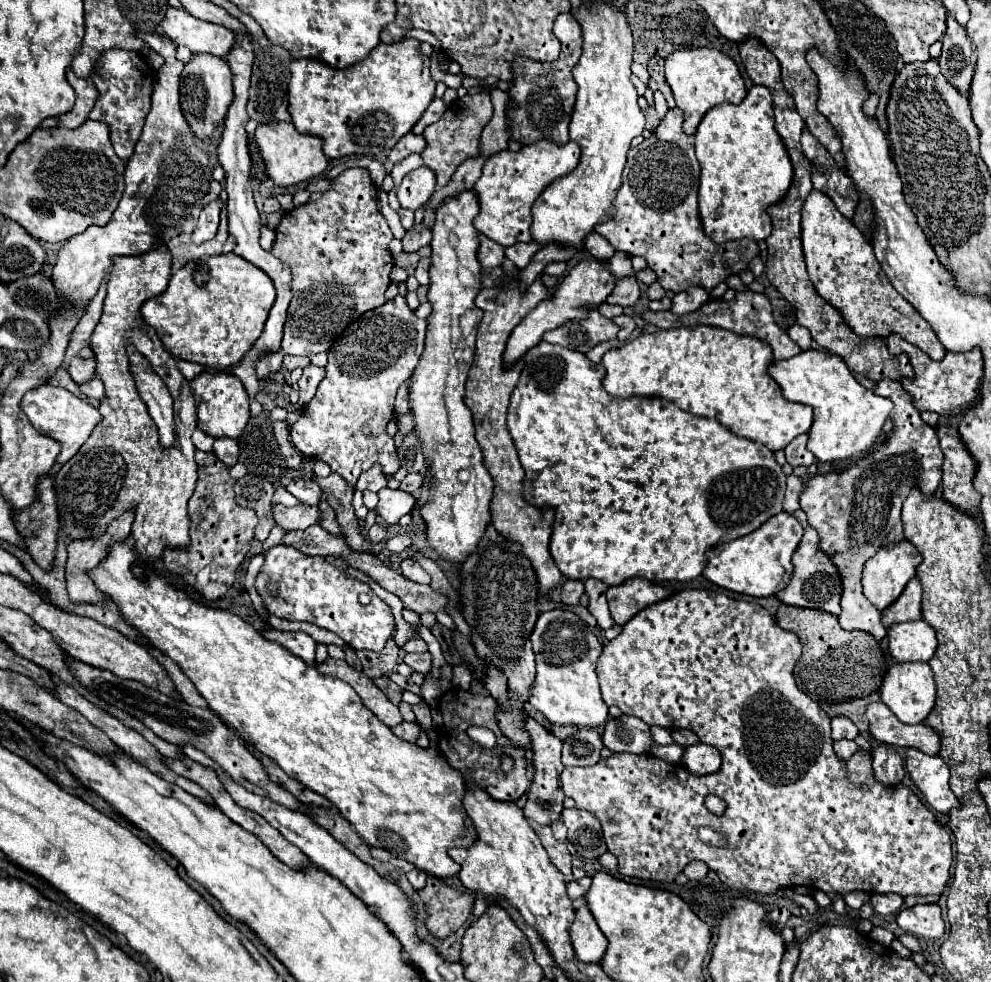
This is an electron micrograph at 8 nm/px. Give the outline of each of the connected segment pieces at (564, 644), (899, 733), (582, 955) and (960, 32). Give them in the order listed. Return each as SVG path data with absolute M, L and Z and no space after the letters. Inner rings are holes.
M553 609L537 619L531 635L533 651L537 655L537 677L531 689L529 703L541 711L551 723L599 727L607 721L607 705L601 699L595 665L601 655L601 643L591 629L571 611Z
M867 703L865 717L869 721L871 735L885 745L891 747L915 747L923 751L925 755L937 755L939 753L939 737L933 733L933 729L925 727L923 723L917 725L905 725L885 707L885 703Z
M587 903L579 905L575 909L575 921L569 929L575 957L583 963L599 963L607 949L607 939L601 935L601 929L597 927Z
M947 17L947 33L941 39L943 53L939 57L939 67L945 79L961 93L969 95L971 79L973 79L973 63L971 63L971 41L967 37L965 27L961 27L953 17Z

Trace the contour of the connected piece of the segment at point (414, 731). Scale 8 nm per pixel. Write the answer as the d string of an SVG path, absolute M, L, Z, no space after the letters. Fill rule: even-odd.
M403 721L403 723L395 725L391 731L393 731L397 737L401 737L401 739L405 739L405 741L409 741L409 743L415 743L417 737L419 737L419 733L421 733L421 727L417 727L417 723L407 723L407 721Z

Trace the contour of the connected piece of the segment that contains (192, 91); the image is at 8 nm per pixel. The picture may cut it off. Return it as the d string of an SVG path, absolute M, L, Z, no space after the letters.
M209 53L193 55L193 59L185 65L181 75L181 109L191 127L191 131L199 139L209 139L215 127L225 119L225 111L233 101L233 73L225 67L225 59L213 57Z

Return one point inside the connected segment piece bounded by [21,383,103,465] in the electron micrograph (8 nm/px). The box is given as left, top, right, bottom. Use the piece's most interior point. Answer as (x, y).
(54, 411)

